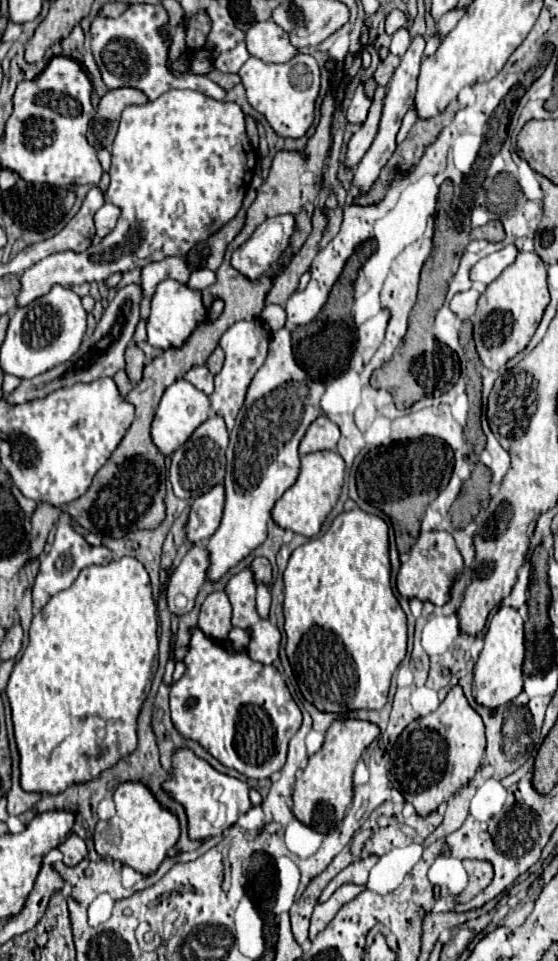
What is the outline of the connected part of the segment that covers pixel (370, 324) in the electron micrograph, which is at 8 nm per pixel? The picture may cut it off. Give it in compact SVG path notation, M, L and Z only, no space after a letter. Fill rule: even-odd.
M381 310L375 318L363 322L357 328L357 346L355 346L355 354L361 356L363 364L367 364L373 354L377 352L383 336L385 336L385 326L387 326L389 314L385 310Z

